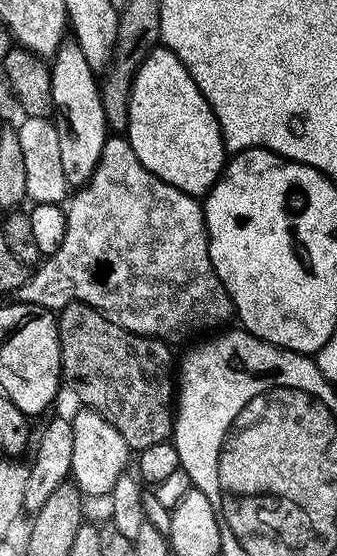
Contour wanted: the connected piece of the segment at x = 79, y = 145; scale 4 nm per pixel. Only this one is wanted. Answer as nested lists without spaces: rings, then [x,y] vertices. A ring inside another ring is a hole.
[[[75,40],[60,43],[50,62],[52,76],[52,105],[55,113],[60,113],[62,137],[58,140],[62,159],[62,173],[69,187],[85,186],[92,175],[101,169],[100,157],[104,154],[104,145],[108,142],[110,125],[104,115],[101,85],[97,73],[82,54],[82,48]]]

